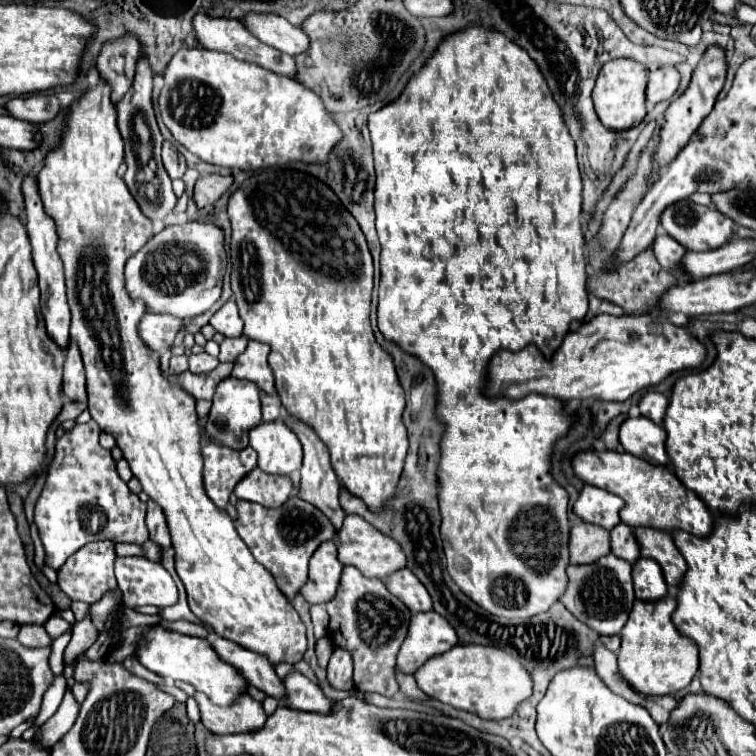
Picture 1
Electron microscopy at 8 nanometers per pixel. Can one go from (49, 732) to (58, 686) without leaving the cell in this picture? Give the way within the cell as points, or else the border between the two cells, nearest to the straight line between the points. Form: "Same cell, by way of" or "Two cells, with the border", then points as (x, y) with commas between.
Two cells, with the border (40, 727), (56, 713), (68, 689)

